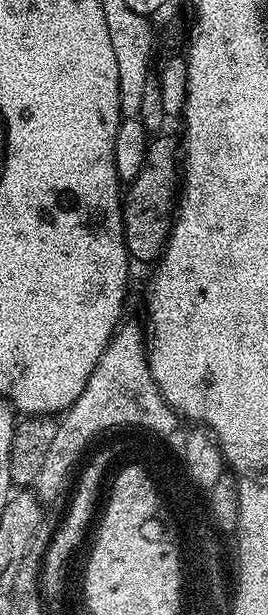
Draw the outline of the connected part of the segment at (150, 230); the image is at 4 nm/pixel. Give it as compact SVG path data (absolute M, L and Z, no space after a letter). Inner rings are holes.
M161 133L148 140L143 157L143 165L139 165L139 173L123 191L121 201L121 220L123 221L123 237L125 247L130 256L141 263L152 264L160 259L169 239L169 231L173 228L175 204L179 198L179 143Z

